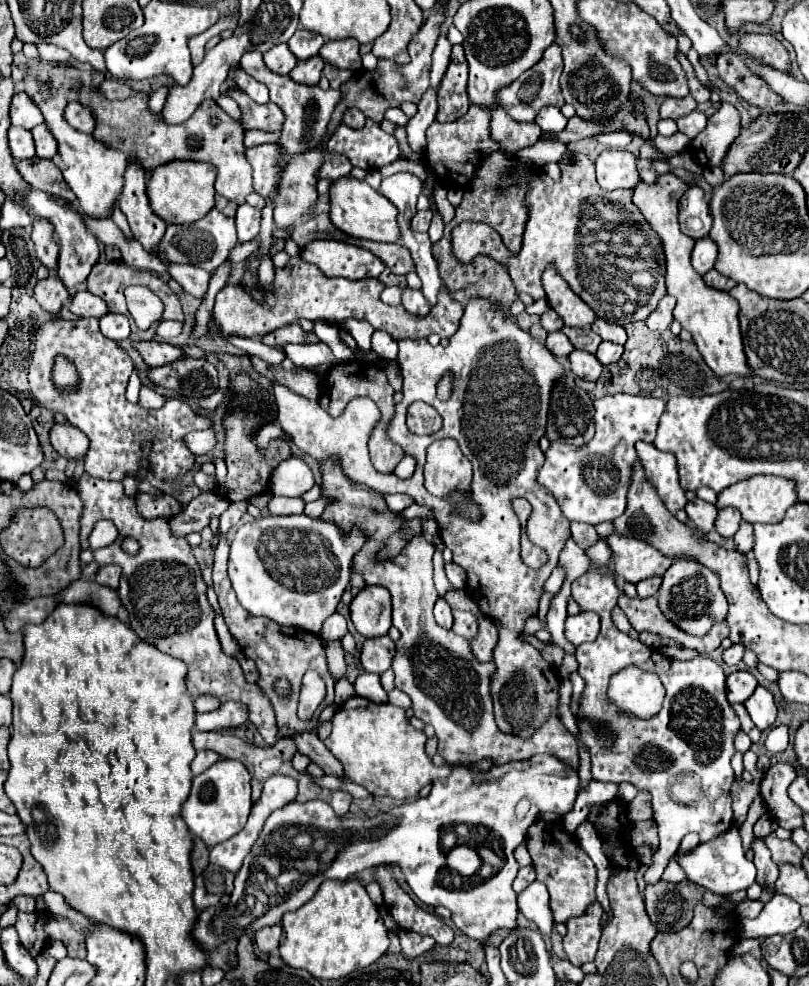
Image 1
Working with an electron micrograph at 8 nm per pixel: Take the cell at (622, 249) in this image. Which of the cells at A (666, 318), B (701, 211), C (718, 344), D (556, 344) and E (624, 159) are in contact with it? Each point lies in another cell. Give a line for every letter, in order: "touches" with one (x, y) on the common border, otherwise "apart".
A: touches (655, 307)
B: apart
C: touches (657, 236)
D: apart
E: touches (601, 187)

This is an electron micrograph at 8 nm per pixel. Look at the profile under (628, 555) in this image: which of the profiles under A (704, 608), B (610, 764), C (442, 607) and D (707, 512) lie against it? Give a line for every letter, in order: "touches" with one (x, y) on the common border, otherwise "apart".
A: touches (668, 568)
B: touches (612, 559)
C: apart
D: apart

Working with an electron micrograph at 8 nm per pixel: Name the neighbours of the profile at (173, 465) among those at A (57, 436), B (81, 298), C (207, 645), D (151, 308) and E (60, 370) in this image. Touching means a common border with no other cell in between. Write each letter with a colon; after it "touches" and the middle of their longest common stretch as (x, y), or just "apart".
A: touches (83, 434)
B: touches (89, 317)
C: touches (102, 478)
D: apart
E: touches (74, 369)

